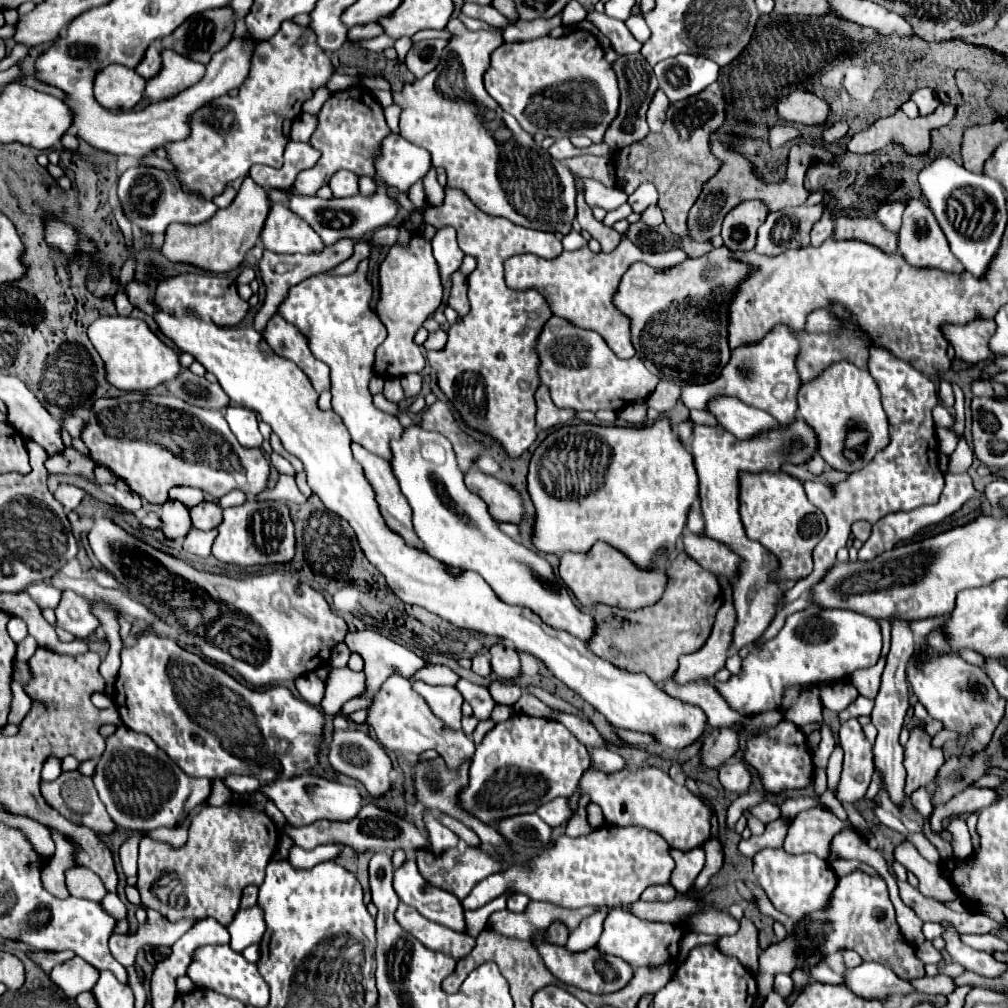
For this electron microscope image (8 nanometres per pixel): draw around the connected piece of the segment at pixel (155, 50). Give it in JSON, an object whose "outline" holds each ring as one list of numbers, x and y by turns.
{"outline":[[151,43,147,47,147,53,143,55,143,61,139,61,139,65,135,67,135,71,145,77,145,79,151,79,159,73,161,69,161,55,159,55,159,45,157,43]]}

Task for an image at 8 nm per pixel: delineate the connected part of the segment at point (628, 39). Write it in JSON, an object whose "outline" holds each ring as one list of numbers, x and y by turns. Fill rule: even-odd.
{"outline":[[589,13,589,17,599,29,601,33,607,35,607,39,611,41,611,47,617,55,629,55,629,53,637,53,641,49,641,43,629,33,629,29,625,27,625,23,609,19,605,13]]}

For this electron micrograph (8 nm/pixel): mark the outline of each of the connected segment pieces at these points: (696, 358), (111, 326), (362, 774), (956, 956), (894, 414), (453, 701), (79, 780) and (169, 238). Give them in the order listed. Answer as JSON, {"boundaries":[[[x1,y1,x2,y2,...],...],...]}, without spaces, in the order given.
{"boundaries":[[[717,247,697,259,685,259,669,269,653,269,647,263,631,265,621,279,615,305,631,319,631,339,637,355,655,363,657,371,681,371,687,383,699,377,699,383,709,383,719,377,727,365,725,333,735,285,751,271,751,265,743,265,737,253,731,253,727,247]],[[101,317,89,327,89,339,105,361,107,381,123,391,149,391,181,371,179,355,167,347,145,321,133,317]],[[335,729,333,731,331,743,329,743,329,763,335,771,361,781,365,789,375,797,383,795,391,787,391,777,389,777,391,759,387,751,375,739,371,739,367,733,359,729,345,729,345,731]],[[941,921,943,927,943,941,945,941,945,949,951,955,953,961,961,963,967,971,979,973,983,977,999,977,1001,973,1005,973,1007,965,999,963,993,955,985,953,985,951,977,951,969,945,965,945,959,937,959,931,953,927,953,923,949,921]],[[869,347,869,371,879,383,883,409,889,421,889,445,875,455,867,467,859,473,851,473,845,481,837,485,823,485,819,481,805,481,807,499,817,505,829,523,827,535,813,551,815,569,808,577,800,580,791,590,783,594,781,608,797,600,802,602,800,610,808,607,808,595,812,587,821,581,827,571,835,565,835,555,841,547,847,545,851,535,851,525,859,519,877,523,887,513,911,511,921,505,933,505,939,501,945,479,937,467,939,443,935,437,935,425,931,409,939,403,937,385,923,373,911,369,907,361,899,361,893,353,887,353,883,347]],[[415,681,413,689,423,695,429,709,435,717,439,717,449,729,461,729,461,705,463,695,455,687,445,685,427,685,423,681]],[[77,769,61,773,55,781,41,781,41,793,47,799,47,803,53,809,57,809,63,817,67,817,69,821,79,823,79,825,87,825,87,827,95,829,99,835,105,835,105,833,113,831,111,817,107,815,105,805,99,801,99,795,95,791,93,779,87,777,87,775,81,775]],[[247,177,233,203,227,209,219,209,215,217,211,217,209,221,199,225,183,225,183,223,169,225,163,243,163,255,171,261,193,263,213,273,233,271,243,263,247,251,257,243,269,209,271,203,267,191,255,181,251,181,251,177]]]}

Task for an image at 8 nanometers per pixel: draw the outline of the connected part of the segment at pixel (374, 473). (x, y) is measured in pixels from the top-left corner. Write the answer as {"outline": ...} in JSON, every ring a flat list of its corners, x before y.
{"outline":[[357,443,351,444,351,450,353,457,363,465,365,475,377,493,377,503,385,517,385,523,391,525,391,529,395,533,405,537,405,541,409,545,423,549,423,543,419,541,419,537,415,535,413,525,411,525,411,507,407,505,407,499,399,491,391,465,385,459,369,453,367,449,363,449]]}

